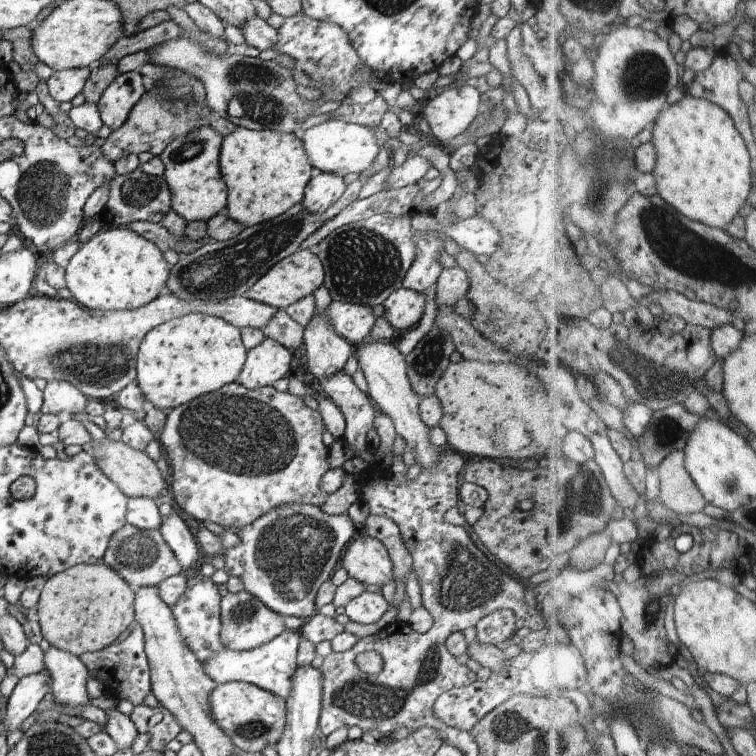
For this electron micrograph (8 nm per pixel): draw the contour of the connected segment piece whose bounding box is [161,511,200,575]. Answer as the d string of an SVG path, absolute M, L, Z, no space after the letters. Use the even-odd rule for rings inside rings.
M176 511L172 516L168 516L168 518L162 516L162 518L161 534L176 556L182 570L180 574L188 574L188 571L192 571L198 564L198 558L200 558L200 554L198 554L200 552L198 550L199 543Z

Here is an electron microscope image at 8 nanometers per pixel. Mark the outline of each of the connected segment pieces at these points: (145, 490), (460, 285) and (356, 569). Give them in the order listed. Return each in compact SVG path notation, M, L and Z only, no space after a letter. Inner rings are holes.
M106 436L102 442L94 443L92 456L99 470L128 498L145 497L155 500L161 496L164 484L170 484L169 481L164 480L160 468L150 459L150 456L147 456L144 451L131 448L122 440L112 441Z
M460 267L443 268L436 284L436 303L438 306L454 306L459 300L469 297L470 281L467 273Z
M361 532L351 540L340 567L348 571L349 577L366 585L382 588L395 581L393 563L385 547Z

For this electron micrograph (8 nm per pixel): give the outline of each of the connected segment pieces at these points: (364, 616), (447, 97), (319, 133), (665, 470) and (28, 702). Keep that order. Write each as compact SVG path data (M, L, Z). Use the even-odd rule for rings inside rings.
M364 590L359 596L350 600L344 608L350 621L370 624L378 621L389 610L388 602L380 592Z
M458 85L432 96L420 117L426 118L431 133L446 144L463 134L479 113L482 92L469 85Z
M330 119L299 134L311 166L322 173L333 173L342 178L352 173L360 175L372 165L380 150L374 134L359 123Z
M685 449L676 450L658 468L662 484L658 500L683 515L703 512L709 502L687 468L688 458Z
M47 670L44 673L33 673L20 678L16 688L7 700L6 716L3 722L4 735L20 730L22 723L35 714L38 704L44 699L51 686Z

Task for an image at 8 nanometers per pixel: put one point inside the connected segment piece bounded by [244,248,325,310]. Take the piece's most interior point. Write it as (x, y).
(301, 274)

